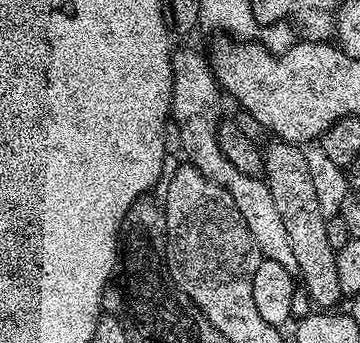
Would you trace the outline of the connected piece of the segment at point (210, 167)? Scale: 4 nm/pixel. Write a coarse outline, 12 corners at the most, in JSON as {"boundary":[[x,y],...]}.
{"boundary":[[172,54],[171,119],[187,163],[228,191],[263,259],[296,272],[263,179],[218,146],[222,89],[206,56]]}

